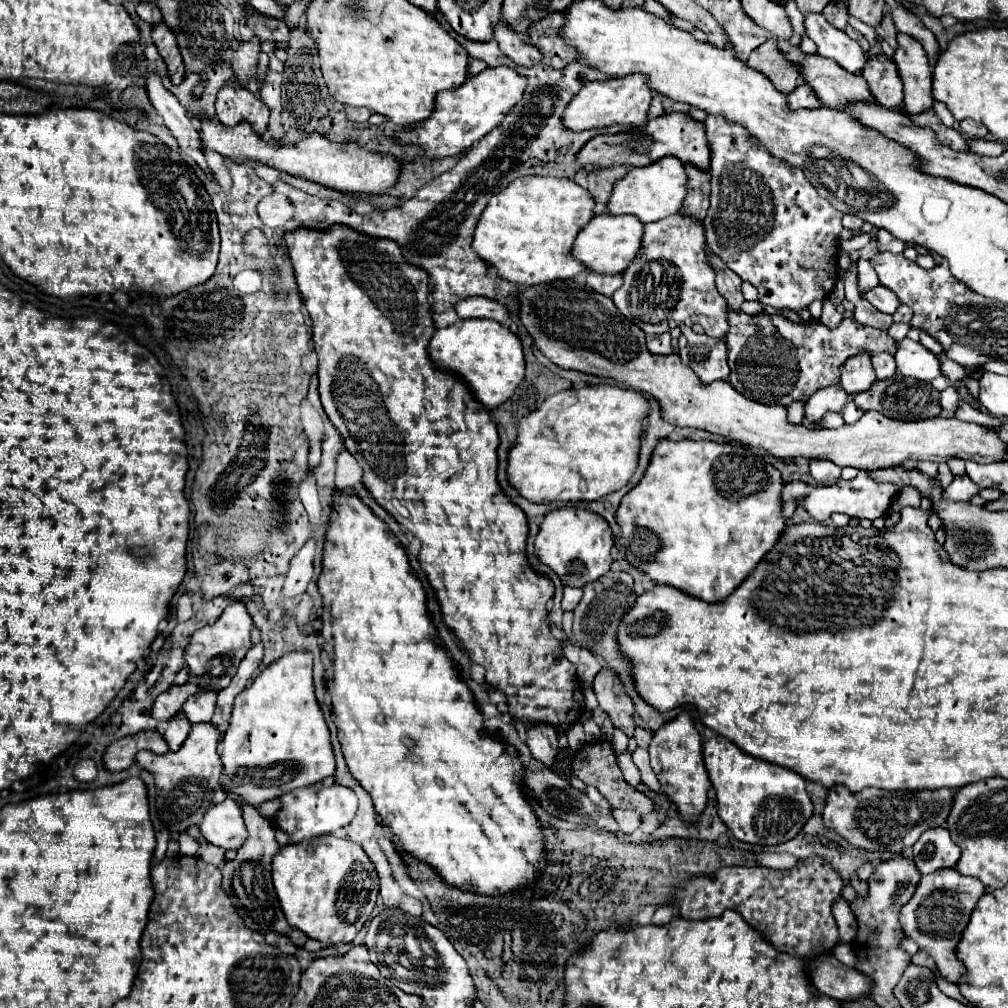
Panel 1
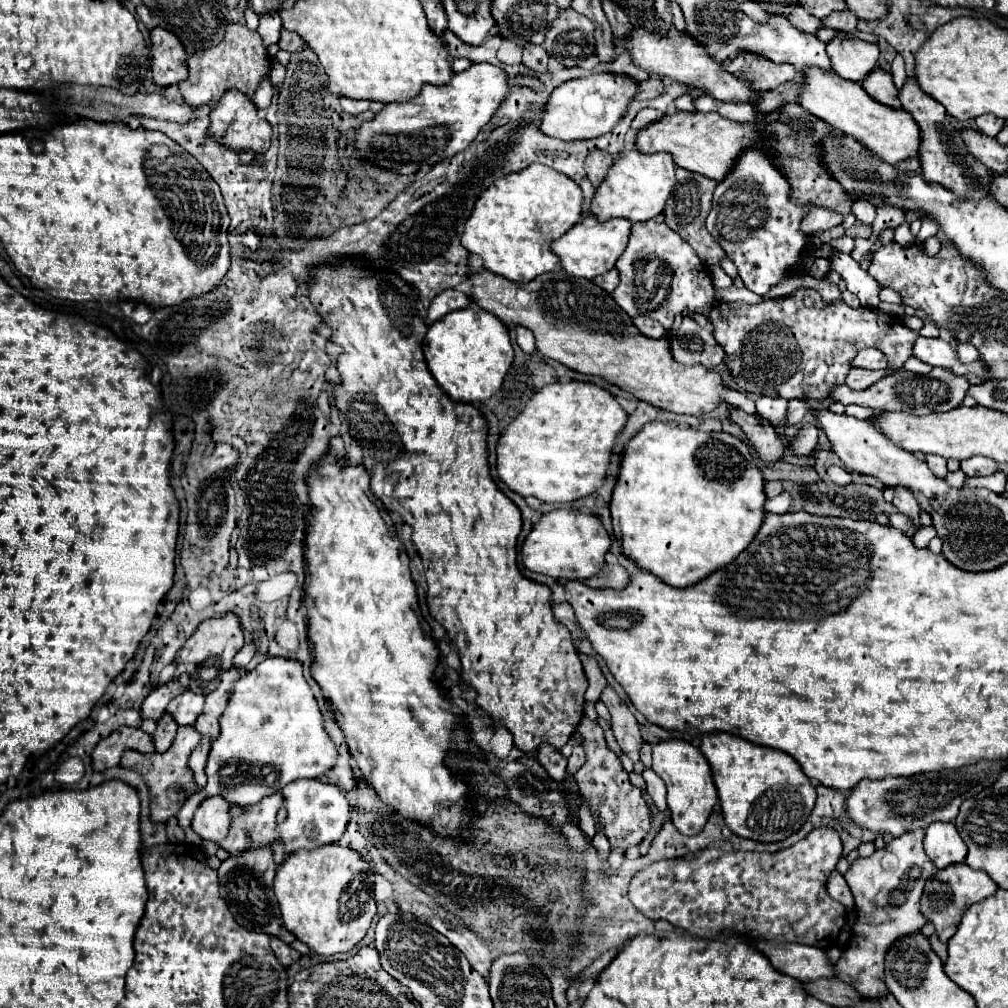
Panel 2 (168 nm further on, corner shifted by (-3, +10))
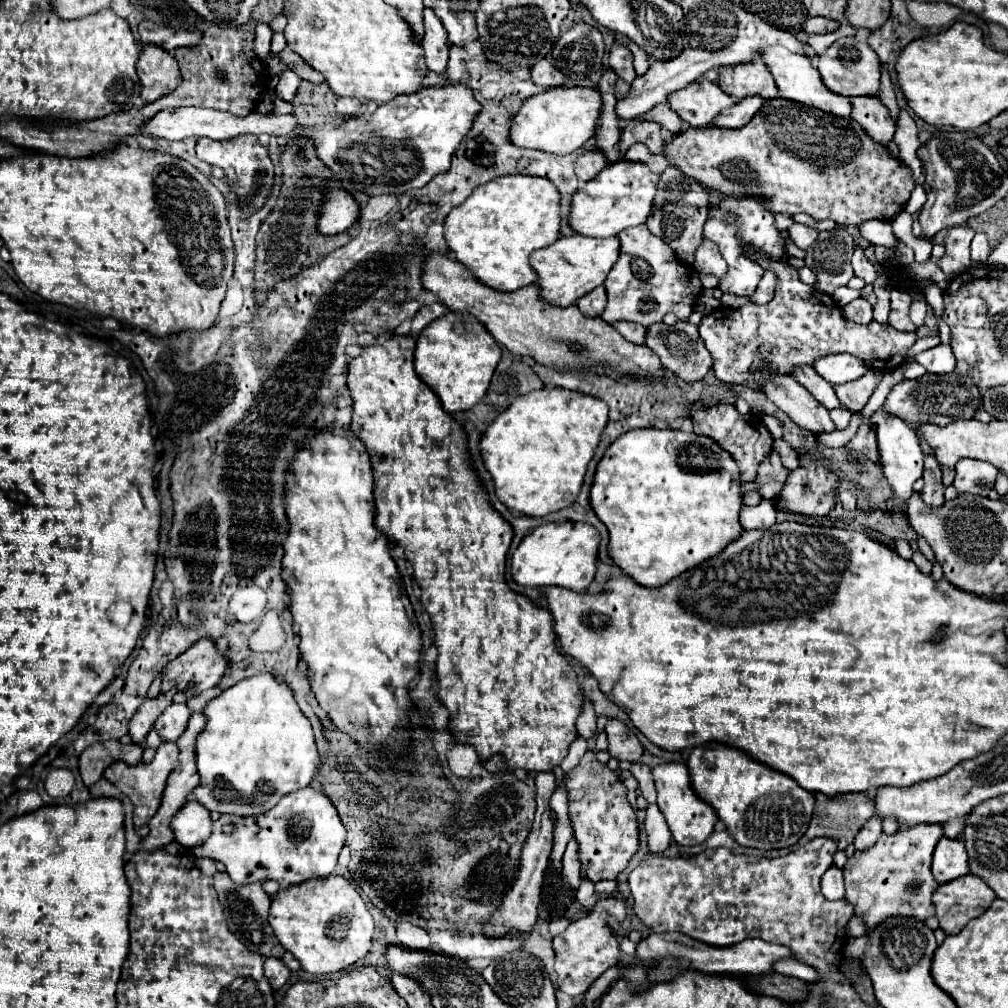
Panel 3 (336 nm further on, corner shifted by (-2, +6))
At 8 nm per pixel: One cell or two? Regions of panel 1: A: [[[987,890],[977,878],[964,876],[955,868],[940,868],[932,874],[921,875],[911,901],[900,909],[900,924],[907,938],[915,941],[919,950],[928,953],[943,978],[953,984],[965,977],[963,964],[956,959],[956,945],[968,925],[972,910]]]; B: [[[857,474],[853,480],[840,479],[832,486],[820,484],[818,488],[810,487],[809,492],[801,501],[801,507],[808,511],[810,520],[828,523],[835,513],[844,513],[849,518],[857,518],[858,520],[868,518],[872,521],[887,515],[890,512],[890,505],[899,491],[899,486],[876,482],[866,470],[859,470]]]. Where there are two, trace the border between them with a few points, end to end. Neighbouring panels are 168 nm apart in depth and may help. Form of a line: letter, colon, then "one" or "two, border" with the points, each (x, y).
A: one
B: one

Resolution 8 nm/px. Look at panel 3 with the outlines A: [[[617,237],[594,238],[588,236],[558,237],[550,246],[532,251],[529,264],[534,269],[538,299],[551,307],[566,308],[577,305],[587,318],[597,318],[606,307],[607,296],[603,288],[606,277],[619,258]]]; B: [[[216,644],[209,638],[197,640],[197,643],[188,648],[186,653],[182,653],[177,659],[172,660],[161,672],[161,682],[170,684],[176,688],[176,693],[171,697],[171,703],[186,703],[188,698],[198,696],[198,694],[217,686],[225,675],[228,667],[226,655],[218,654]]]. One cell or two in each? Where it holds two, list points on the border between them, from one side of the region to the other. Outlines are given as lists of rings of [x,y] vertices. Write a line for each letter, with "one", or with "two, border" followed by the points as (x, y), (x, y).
A: two, border (602, 286), (598, 285), (588, 291), (577, 304)
B: one

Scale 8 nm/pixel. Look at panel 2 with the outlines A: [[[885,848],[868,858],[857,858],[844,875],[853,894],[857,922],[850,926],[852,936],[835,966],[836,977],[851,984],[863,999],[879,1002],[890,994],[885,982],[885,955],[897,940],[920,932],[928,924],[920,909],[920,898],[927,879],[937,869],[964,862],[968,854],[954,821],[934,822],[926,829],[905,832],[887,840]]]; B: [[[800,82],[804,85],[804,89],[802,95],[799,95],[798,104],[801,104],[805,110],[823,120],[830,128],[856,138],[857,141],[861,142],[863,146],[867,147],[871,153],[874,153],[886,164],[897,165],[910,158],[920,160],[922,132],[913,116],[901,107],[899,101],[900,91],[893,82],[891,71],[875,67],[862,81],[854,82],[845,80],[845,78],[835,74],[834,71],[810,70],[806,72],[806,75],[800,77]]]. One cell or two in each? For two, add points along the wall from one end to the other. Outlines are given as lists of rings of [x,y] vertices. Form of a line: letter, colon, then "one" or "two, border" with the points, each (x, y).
A: two, border (925, 829), (922, 840), (923, 851), (937, 868)
B: two, border (860, 82), (862, 87), (875, 99), (892, 107), (900, 107)

